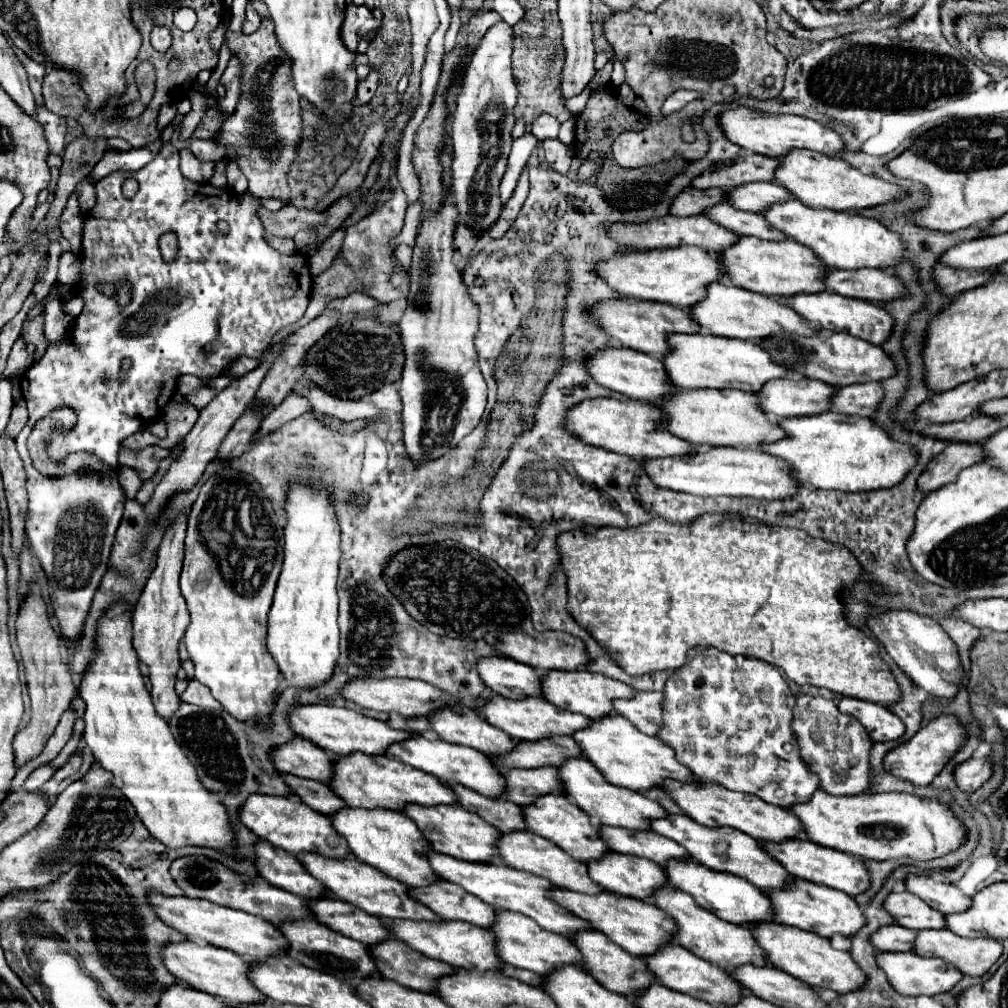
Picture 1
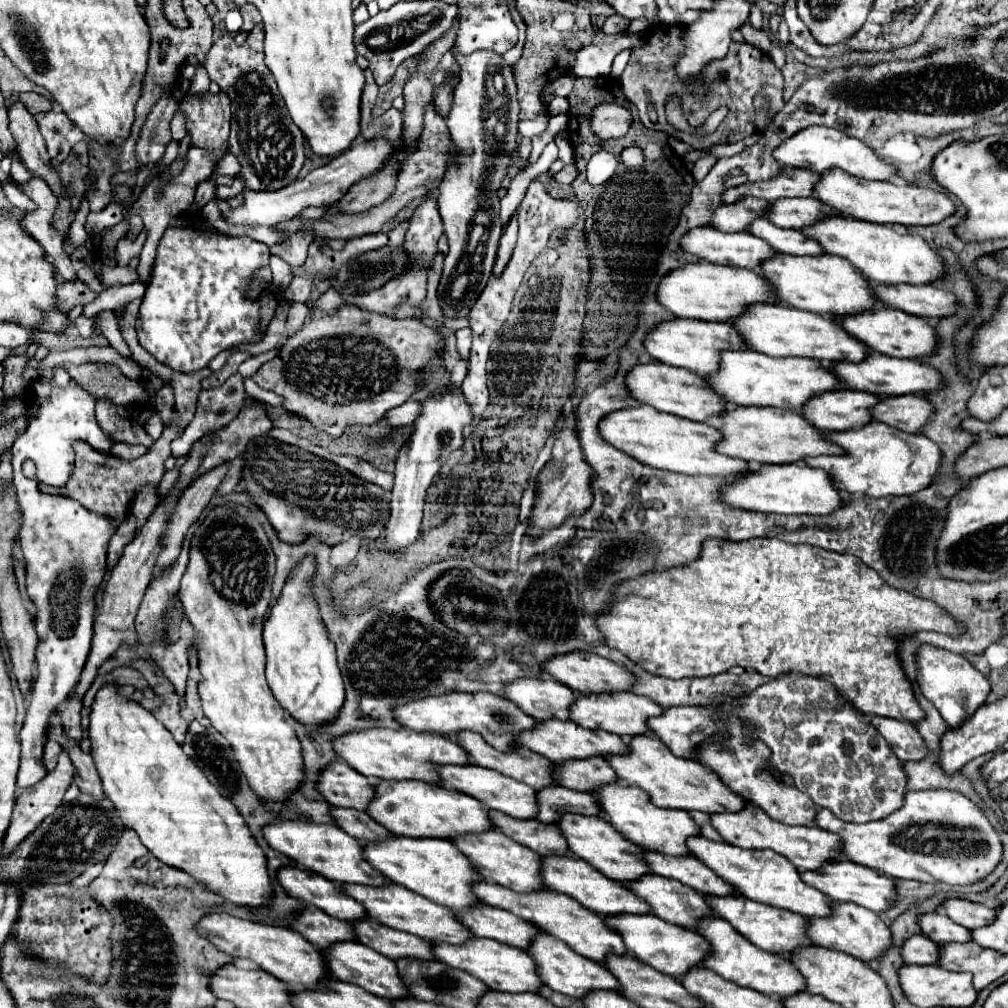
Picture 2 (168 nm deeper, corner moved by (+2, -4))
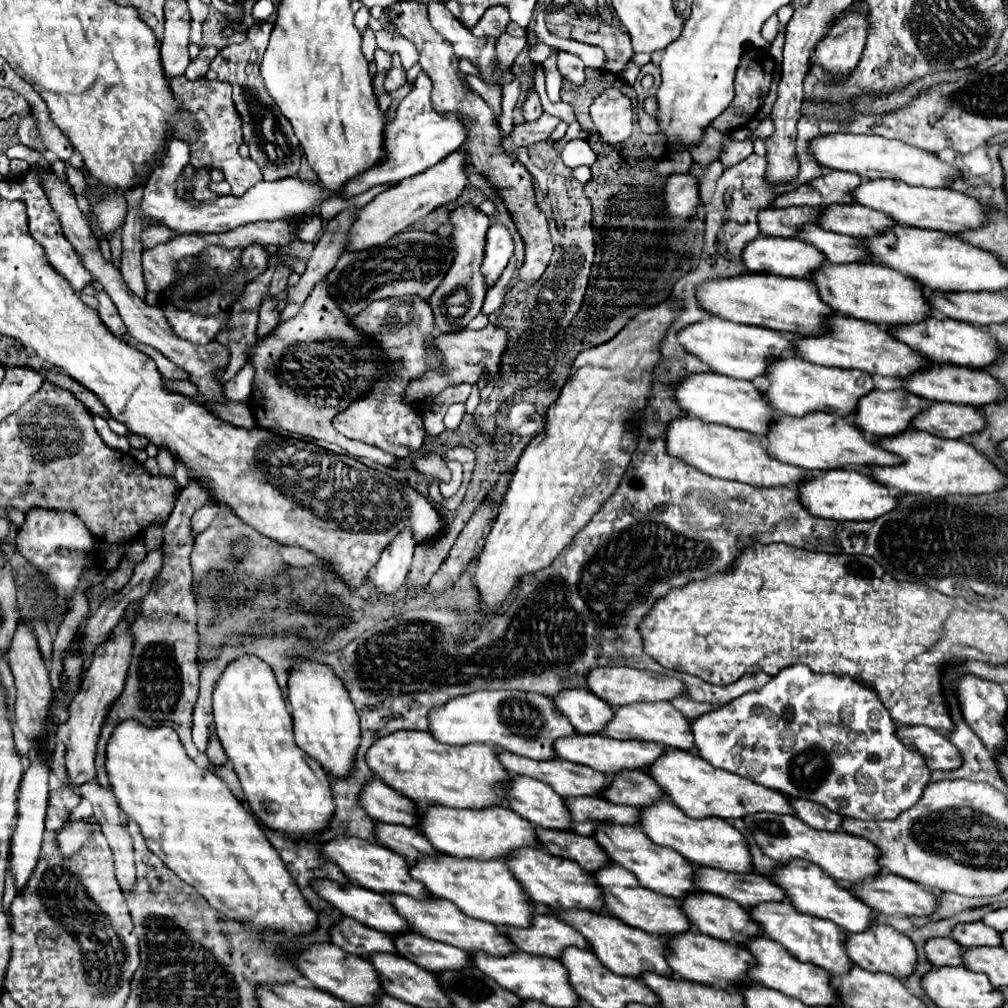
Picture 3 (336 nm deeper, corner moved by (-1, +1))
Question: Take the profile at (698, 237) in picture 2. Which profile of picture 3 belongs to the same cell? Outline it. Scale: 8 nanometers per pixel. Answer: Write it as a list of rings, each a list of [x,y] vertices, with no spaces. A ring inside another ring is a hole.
[[[757,236],[741,254],[741,262],[749,272],[781,274],[781,276],[809,276],[825,262],[817,248],[797,238]]]

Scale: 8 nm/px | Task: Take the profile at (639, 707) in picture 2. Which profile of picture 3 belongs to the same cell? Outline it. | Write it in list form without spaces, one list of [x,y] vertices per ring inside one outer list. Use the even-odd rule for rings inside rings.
[[[657,702],[657,704],[627,704],[623,708],[613,708],[613,718],[609,720],[609,726],[603,728],[603,734],[609,738],[619,740],[649,740],[665,744],[667,748],[693,748],[693,736],[689,732],[687,718],[673,708],[671,702]]]

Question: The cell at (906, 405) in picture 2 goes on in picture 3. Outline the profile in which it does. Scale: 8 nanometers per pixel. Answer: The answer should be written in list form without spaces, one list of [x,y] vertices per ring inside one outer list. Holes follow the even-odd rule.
[[[931,402],[929,408],[913,416],[911,426],[917,430],[933,432],[941,438],[963,438],[983,430],[985,418],[973,406]]]

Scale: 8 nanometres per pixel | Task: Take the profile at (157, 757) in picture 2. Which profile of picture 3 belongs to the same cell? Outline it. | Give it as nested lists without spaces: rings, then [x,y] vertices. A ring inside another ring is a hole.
[[[123,720],[109,738],[105,766],[119,808],[125,812],[127,820],[139,824],[141,834],[147,840],[147,848],[157,854],[181,880],[197,888],[197,892],[209,900],[213,908],[227,918],[249,922],[259,930],[273,928],[289,936],[315,928],[317,912],[313,912],[301,896],[297,884],[289,876],[277,850],[263,834],[255,816],[243,808],[243,804],[229,792],[227,784],[219,776],[197,766],[185,754],[183,744],[173,728],[145,728],[145,724],[139,720]]]

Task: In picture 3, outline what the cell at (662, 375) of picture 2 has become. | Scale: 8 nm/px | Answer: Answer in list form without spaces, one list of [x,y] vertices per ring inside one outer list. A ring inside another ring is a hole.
[[[717,372],[687,374],[679,382],[669,384],[669,392],[673,394],[673,400],[679,404],[679,408],[683,408],[683,412],[705,422],[747,430],[757,436],[763,436],[775,418],[773,408],[749,380],[735,380]]]

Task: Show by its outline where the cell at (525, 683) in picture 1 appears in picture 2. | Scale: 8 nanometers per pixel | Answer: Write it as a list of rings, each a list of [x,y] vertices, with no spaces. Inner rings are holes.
[[[522,679],[506,685],[504,697],[514,701],[524,713],[534,719],[568,721],[574,691],[554,679]]]

